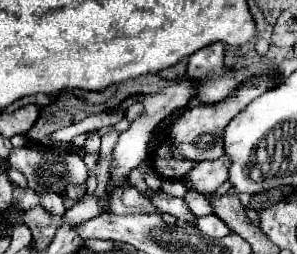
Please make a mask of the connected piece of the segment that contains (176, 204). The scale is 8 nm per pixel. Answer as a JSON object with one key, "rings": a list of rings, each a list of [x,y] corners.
{"rings":[[[164,192],[160,194],[150,194],[152,202],[156,204],[158,212],[166,212],[166,214],[172,214],[176,216],[178,220],[184,220],[192,226],[196,226],[196,216],[190,212],[190,208],[186,206],[186,202],[182,198],[174,198],[174,196],[168,196]]]}

